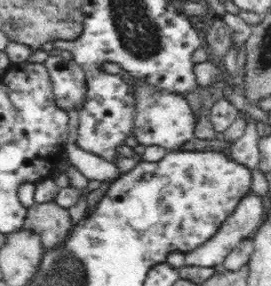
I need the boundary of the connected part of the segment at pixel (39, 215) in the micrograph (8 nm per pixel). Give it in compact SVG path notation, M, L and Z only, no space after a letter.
M53 201L33 204L23 222L25 229L39 235L43 250L62 246L73 225L68 210Z

